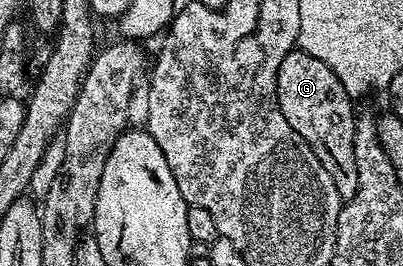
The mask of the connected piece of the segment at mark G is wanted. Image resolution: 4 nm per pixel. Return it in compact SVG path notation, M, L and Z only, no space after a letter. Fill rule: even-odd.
M295 50L284 54L284 62L280 62L280 70L276 74L276 94L280 110L284 118L288 118L288 126L292 126L292 130L296 130L296 134L312 146L312 154L316 154L316 158L320 158L320 166L328 170L343 201L350 200L358 189L354 145L356 107L340 78L336 78L336 74L332 74L320 58L312 58L312 54Z

